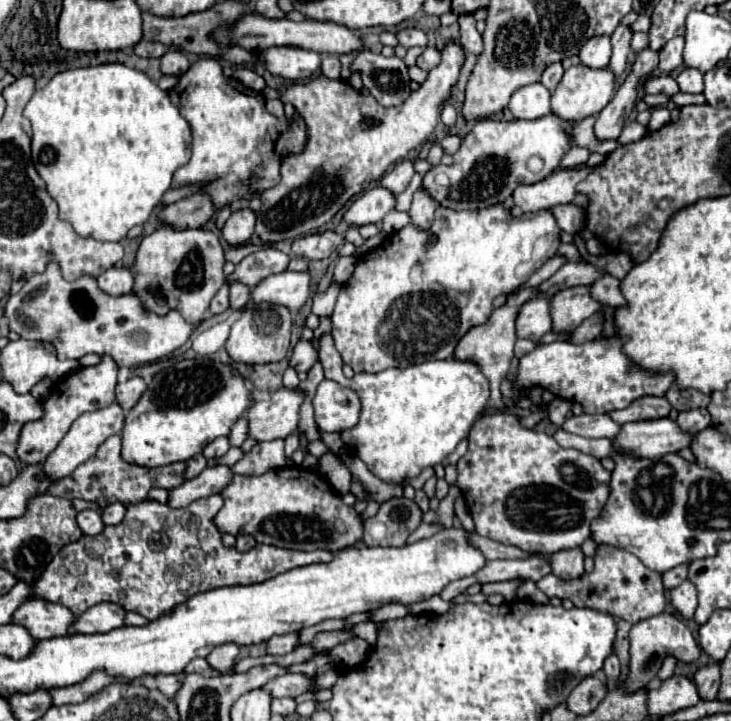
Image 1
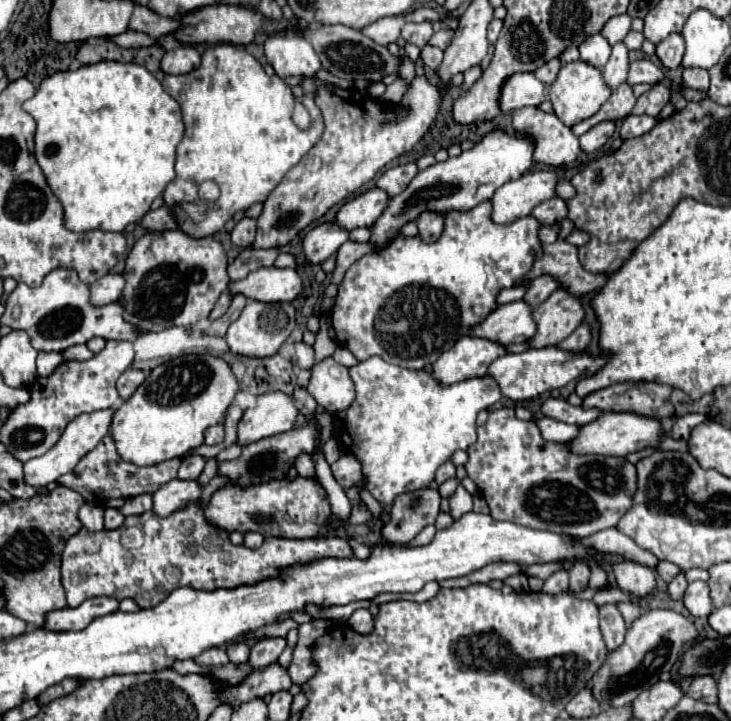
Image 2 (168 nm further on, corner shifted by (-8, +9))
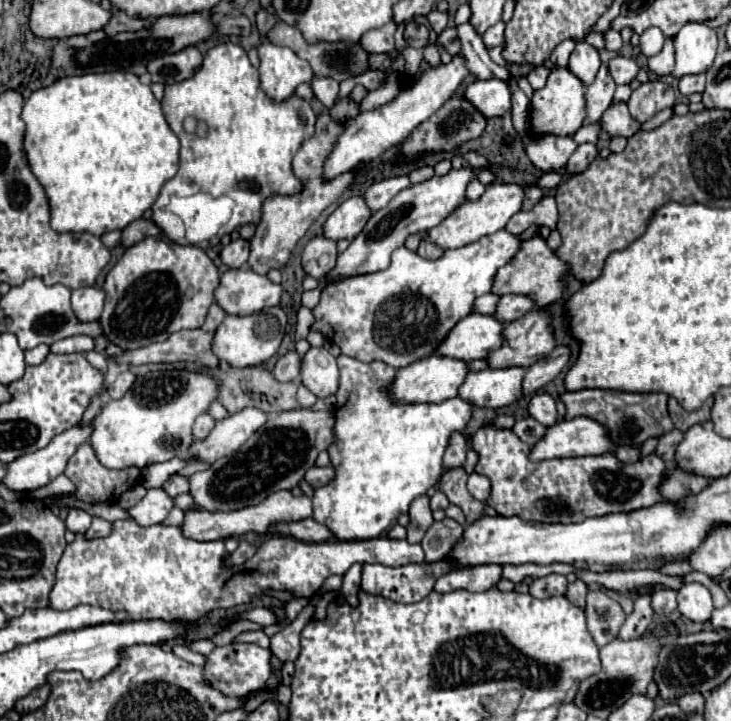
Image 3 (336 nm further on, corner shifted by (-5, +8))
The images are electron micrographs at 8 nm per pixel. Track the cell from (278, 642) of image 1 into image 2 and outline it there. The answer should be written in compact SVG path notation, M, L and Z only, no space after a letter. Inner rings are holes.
M262 638L252 648L250 664L254 668L264 668L268 664L274 664L284 648L286 648L286 638Z

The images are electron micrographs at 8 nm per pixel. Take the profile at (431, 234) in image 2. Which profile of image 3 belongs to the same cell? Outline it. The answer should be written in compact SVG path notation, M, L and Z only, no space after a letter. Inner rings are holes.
M421 239L421 245L419 245L419 251L417 251L421 257L427 257L427 259L439 259L443 255L443 249L433 245L433 243L427 243L425 239Z

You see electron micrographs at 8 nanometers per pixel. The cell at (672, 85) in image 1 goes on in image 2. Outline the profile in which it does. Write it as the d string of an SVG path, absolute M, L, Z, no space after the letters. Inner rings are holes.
M638 60L638 62L630 64L630 72L628 72L628 82L630 84L646 82L646 84L654 86L654 84L658 84L662 80L666 80L666 74L654 62L650 62L650 60Z

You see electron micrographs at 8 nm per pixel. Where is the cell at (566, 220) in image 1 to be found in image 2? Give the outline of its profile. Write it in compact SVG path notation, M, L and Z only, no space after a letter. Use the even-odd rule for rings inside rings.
M554 196L554 198L538 204L532 210L532 216L538 218L542 224L550 226L550 224L554 224L554 220L564 220L568 216L568 204L560 196Z

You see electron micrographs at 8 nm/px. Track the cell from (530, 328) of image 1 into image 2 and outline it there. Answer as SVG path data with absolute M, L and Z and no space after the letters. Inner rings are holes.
M526 300L498 306L482 324L472 330L472 334L498 340L506 346L514 342L526 342L536 334L532 306Z

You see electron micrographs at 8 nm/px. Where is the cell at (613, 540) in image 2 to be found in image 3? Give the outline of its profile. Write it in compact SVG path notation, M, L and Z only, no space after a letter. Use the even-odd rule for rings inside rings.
M669 561L663 565L661 573L667 573L667 575L687 575L691 573L691 565L687 561Z

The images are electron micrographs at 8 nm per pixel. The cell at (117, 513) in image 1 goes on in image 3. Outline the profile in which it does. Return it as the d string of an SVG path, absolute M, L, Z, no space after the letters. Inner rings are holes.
M93 519L91 527L85 531L87 539L95 539L95 537L107 537L111 533L111 523L105 519Z

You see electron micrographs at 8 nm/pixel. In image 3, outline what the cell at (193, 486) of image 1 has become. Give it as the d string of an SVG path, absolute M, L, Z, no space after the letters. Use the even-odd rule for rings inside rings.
M149 489L147 495L137 505L127 509L127 513L131 513L131 519L135 523L145 527L161 523L171 509L173 509L173 499L163 489Z

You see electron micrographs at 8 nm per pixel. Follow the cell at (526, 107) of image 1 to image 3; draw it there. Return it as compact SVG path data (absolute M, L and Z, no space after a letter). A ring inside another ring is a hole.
M475 79L469 83L463 91L463 97L483 113L483 117L501 117L511 109L511 91L505 81L499 79L487 79L479 81Z

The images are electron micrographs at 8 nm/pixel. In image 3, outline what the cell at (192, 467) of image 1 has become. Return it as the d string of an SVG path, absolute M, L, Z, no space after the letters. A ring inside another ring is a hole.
M171 475L171 477L163 483L163 489L167 489L167 493L171 493L171 497L177 497L177 495L189 491L189 481L187 481L185 477Z

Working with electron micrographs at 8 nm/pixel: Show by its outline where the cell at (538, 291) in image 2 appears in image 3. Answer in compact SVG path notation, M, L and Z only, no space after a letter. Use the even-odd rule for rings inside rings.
M503 295L497 303L495 309L495 317L499 317L499 321L515 321L519 317L523 317L525 313L529 313L533 309L533 301L529 297L523 295Z

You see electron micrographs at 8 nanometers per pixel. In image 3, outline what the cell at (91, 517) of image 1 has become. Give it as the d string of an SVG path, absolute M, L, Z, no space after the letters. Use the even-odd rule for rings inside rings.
M71 509L71 511L67 513L65 525L67 525L67 529L73 531L73 533L85 533L85 531L89 529L91 521L93 521L93 517L91 517L89 513L85 513L85 511L81 511L81 509Z

